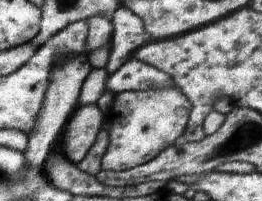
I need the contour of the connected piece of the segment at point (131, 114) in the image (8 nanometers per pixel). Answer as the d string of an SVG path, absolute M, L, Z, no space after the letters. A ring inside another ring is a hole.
M175 85L115 94L113 106L107 115L110 139L102 158L102 170L124 171L153 160L161 151L182 138L191 109L190 100Z

